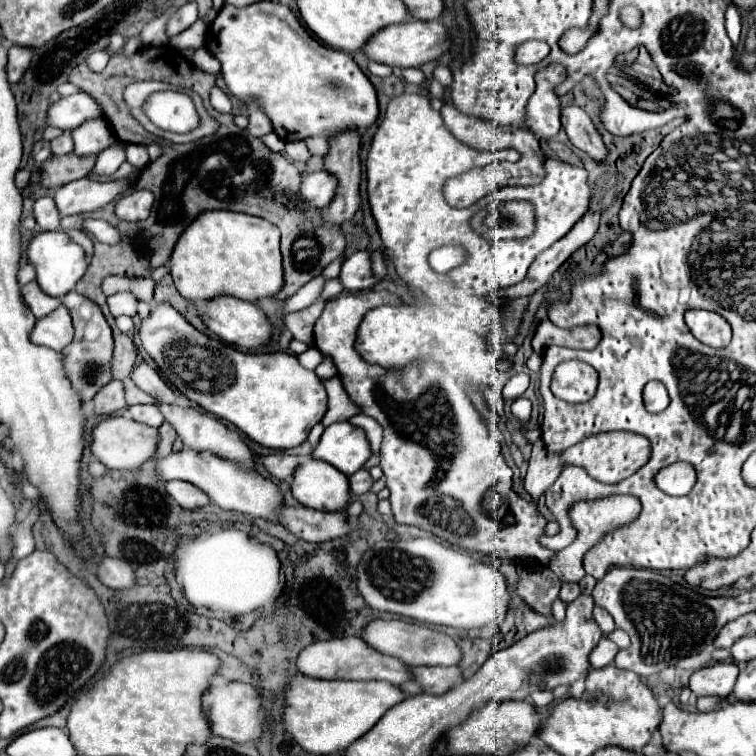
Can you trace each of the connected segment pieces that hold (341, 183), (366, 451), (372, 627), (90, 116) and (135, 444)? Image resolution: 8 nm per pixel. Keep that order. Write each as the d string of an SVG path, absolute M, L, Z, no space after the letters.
M345 129L341 133L335 133L329 137L329 153L323 159L323 171L337 177L337 189L333 201L321 209L321 217L327 223L333 223L341 227L345 221L351 221L361 205L359 197L359 181L361 181L361 163L359 163L359 131L357 129Z
M349 421L333 423L321 435L313 457L333 465L345 475L353 475L371 457L369 439L363 429L353 427Z
M387 619L371 621L363 629L361 639L367 641L379 653L385 653L385 655L391 655L391 657L397 657L397 659L421 661L419 665L457 665L459 659L461 659L461 649L445 633L429 629L425 625L399 621L399 619L395 619L395 621L387 621Z
M75 93L69 97L61 97L61 101L49 105L47 121L53 127L59 129L77 129L77 125L83 125L85 121L93 121L97 117L103 117L101 105L89 97L89 93Z
M111 415L97 423L97 427L91 433L91 453L107 467L107 469L137 469L141 463L151 459L155 455L159 435L157 429L141 425L133 419L127 419L123 415Z

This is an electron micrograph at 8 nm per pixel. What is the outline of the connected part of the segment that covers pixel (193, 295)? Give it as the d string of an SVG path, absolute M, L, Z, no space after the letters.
M221 211L201 213L177 239L171 253L169 273L177 291L189 301L207 301L217 295L255 301L273 297L283 287L283 267L279 251L279 229L261 217Z

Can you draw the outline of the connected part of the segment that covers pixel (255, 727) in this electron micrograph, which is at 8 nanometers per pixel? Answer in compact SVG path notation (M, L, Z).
M229 681L225 685L211 685L203 693L203 713L209 721L213 735L219 735L237 743L257 741L261 737L259 707L261 707L261 697L255 691L255 687L247 683Z

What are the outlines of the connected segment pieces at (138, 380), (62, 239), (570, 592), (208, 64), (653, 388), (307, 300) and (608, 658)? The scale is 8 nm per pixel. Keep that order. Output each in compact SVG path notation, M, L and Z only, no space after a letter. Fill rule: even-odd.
M145 361L139 363L139 365L131 371L131 379L133 379L133 383L135 383L141 391L149 393L149 395L155 397L157 401L161 401L161 403L173 403L173 401L175 401L175 393L173 393L173 391L169 389L169 385L161 379L161 375L159 375L153 367L149 367Z
M43 231L35 235L27 247L27 261L33 263L37 269L39 287L47 295L59 297L59 299L65 297L65 293L75 289L77 281L85 275L85 269L87 269L85 251L77 243L73 243L69 237L65 237L65 233L61 231Z
M563 583L563 585L561 585L561 593L559 593L561 601L569 603L569 601L577 599L579 595L581 595L581 589L579 589L579 585L577 585L577 583Z
M201 47L201 49L197 49L195 51L195 55L193 55L193 59L191 59L191 65L193 67L197 67L197 69L203 69L203 71L211 71L211 73L219 73L219 69L221 69L221 63L205 49L205 47Z
M649 381L643 389L643 403L649 413L661 413L663 409L667 409L669 395L667 395L667 389L663 387L663 383Z
M321 275L315 277L313 281L309 281L307 285L303 285L293 297L287 299L287 303L283 305L283 313L291 313L291 311L299 311L303 307L309 307L319 297L323 285L325 285L325 281Z
M602 637L596 647L593 649L593 655L589 659L591 667L593 669L600 669L612 663L614 658L619 651L619 648L615 643L610 641L607 637Z

